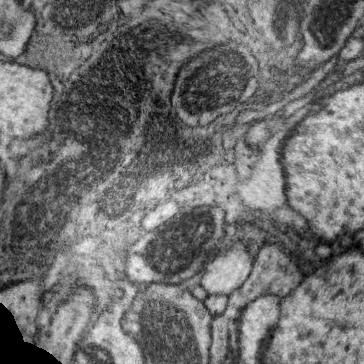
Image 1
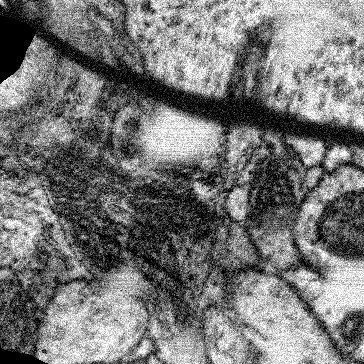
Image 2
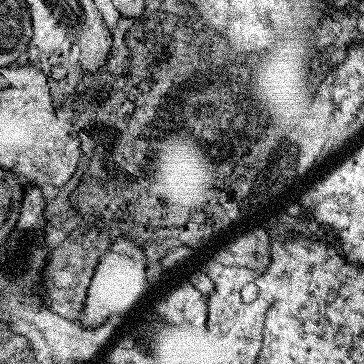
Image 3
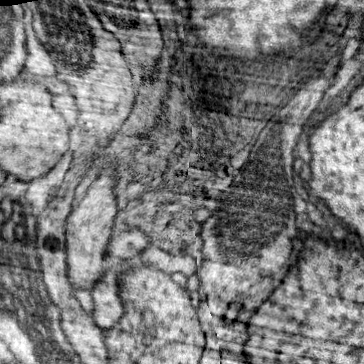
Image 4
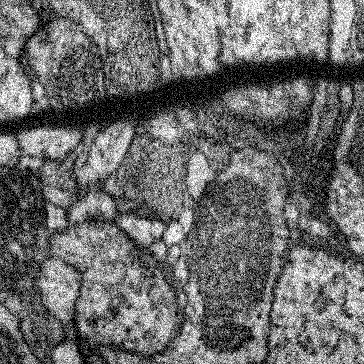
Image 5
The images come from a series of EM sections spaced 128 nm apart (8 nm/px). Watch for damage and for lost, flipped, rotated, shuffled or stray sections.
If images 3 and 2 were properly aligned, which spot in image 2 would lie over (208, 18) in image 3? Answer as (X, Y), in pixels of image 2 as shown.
(59, 118)

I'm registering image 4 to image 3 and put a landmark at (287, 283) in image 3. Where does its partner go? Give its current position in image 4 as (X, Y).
(314, 292)

